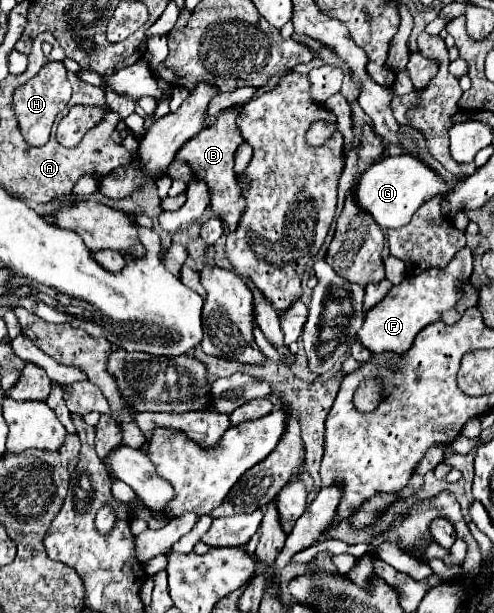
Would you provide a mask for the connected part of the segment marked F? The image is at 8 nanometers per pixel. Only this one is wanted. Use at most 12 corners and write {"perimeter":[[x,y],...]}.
{"perimeter":[[472,250],[394,286],[358,332],[374,354],[404,354],[462,298]]}

